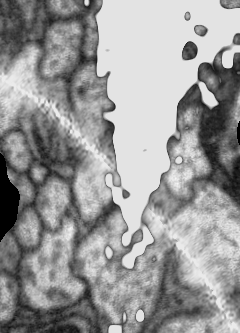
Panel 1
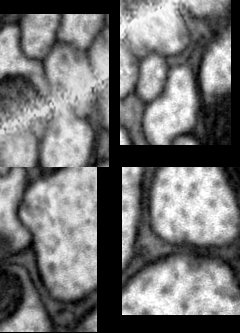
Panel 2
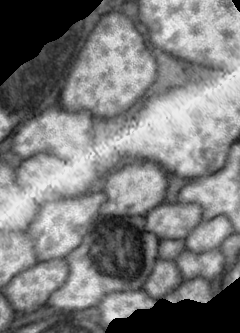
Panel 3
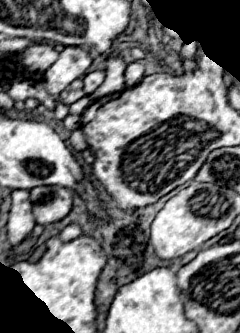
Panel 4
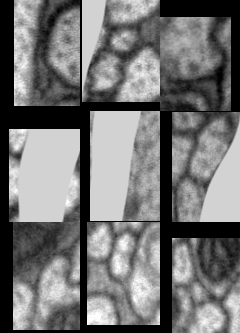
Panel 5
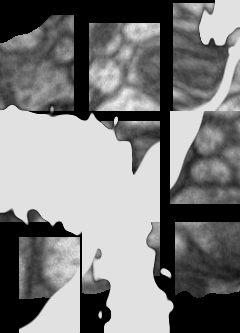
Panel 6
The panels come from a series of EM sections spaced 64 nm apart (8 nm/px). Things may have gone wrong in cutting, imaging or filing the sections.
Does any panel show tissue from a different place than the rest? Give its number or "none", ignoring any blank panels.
4

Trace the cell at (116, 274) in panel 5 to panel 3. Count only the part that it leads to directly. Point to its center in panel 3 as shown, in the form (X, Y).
(34, 172)

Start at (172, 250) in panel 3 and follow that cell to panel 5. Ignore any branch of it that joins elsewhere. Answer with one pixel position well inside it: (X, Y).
(199, 294)

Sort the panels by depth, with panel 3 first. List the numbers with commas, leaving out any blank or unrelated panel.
3, 2, 1, 6, 5

